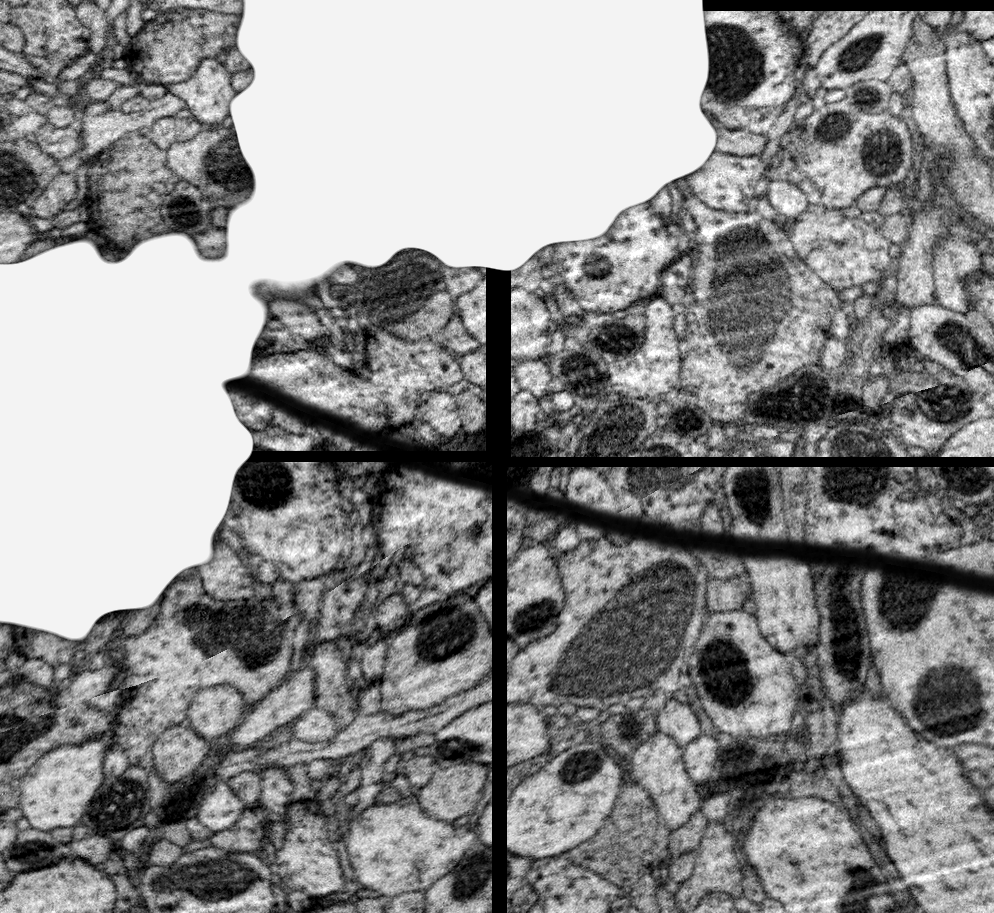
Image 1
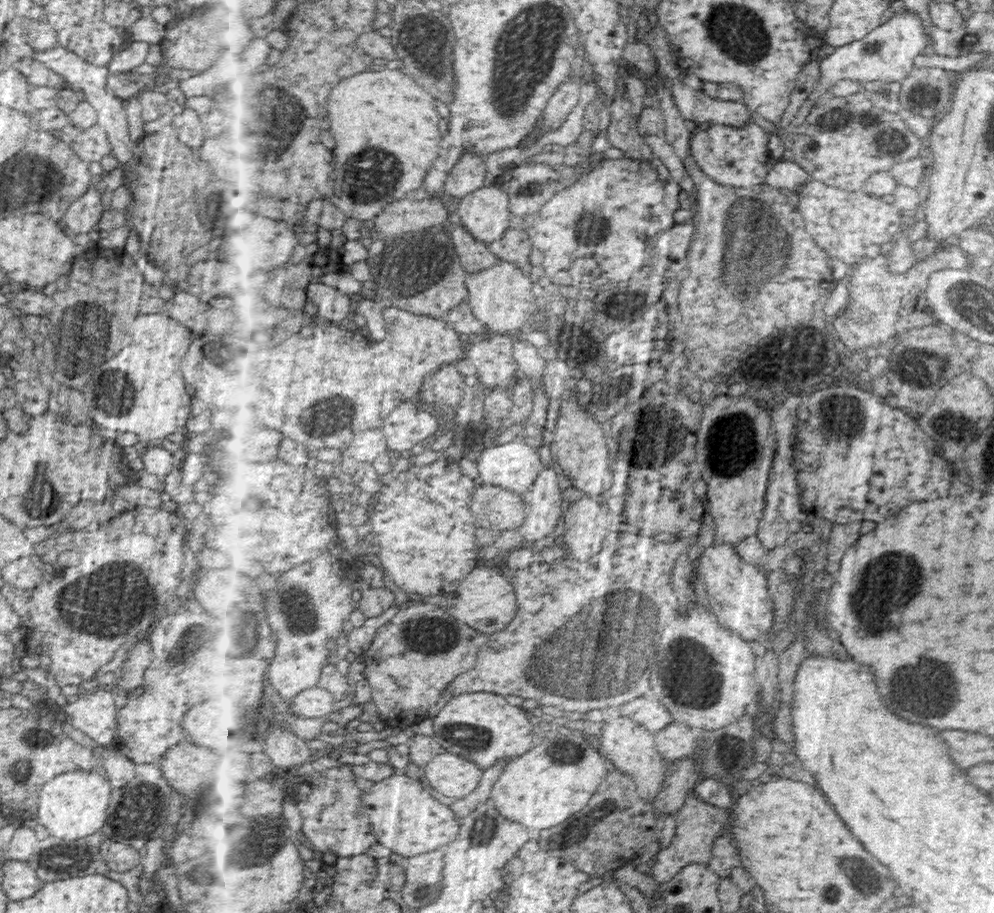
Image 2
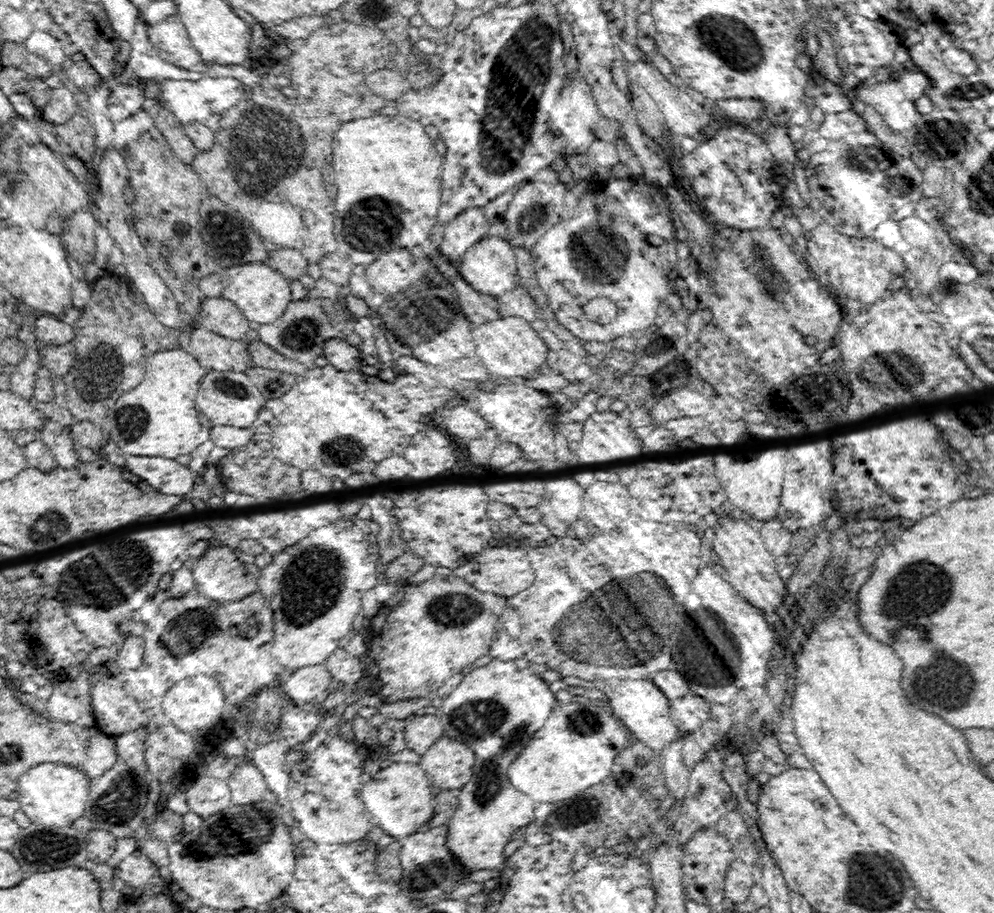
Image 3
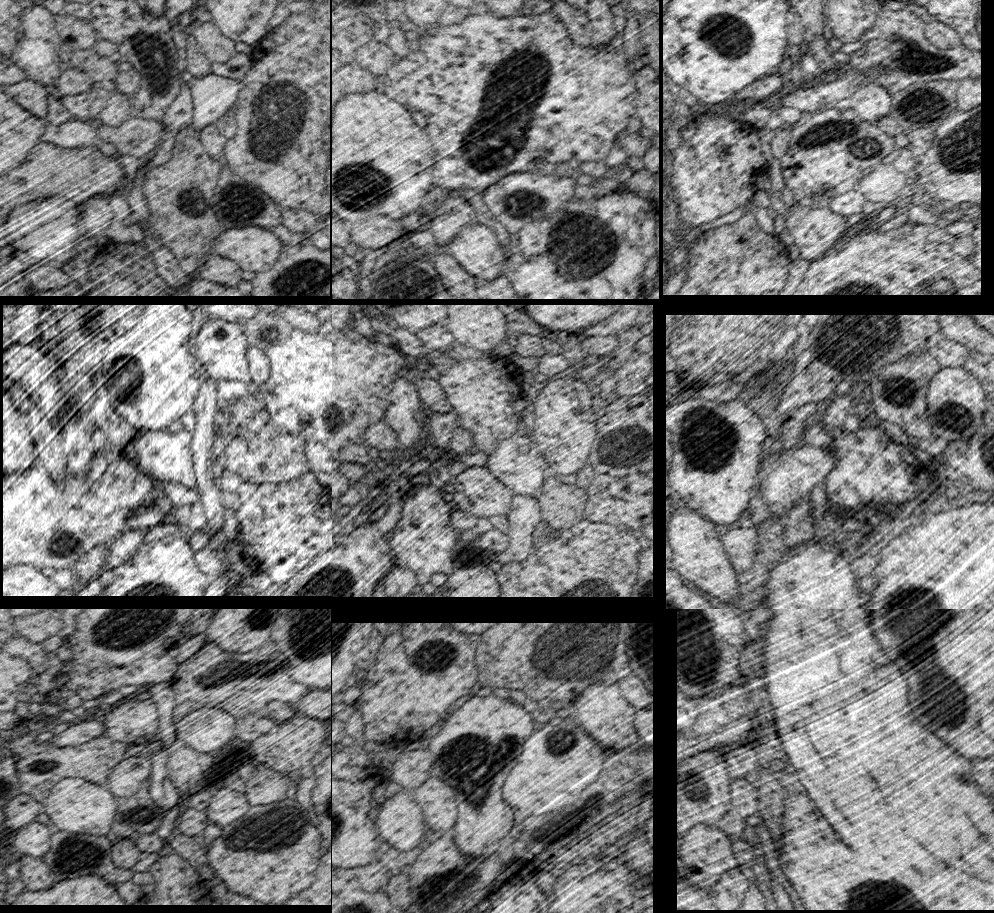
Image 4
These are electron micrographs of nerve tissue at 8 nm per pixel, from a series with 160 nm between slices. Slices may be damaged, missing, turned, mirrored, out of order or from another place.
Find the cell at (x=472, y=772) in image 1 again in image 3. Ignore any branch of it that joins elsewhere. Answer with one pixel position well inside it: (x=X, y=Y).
(x=450, y=766)

